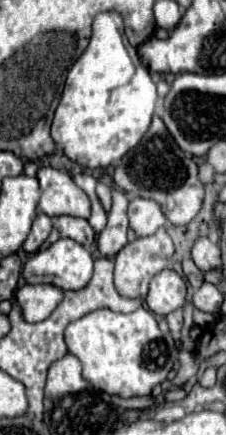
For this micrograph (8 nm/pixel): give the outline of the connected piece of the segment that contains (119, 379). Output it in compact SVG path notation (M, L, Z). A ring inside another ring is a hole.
M145 307L131 313L95 309L65 329L65 343L69 353L79 357L83 377L97 389L119 397L149 395L151 389L169 375L179 357L171 333L163 333L157 327L153 313Z

